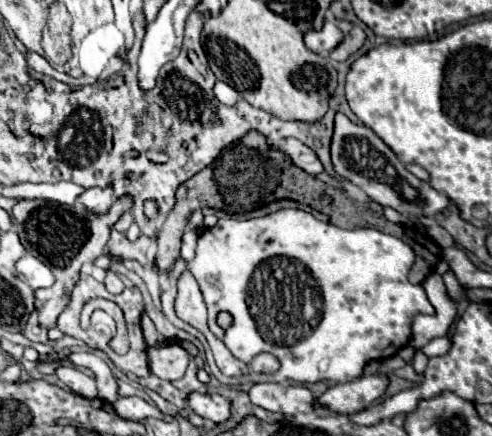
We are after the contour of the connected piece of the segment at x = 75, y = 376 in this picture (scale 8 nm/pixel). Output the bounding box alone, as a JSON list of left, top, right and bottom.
[56,368,98,400]

